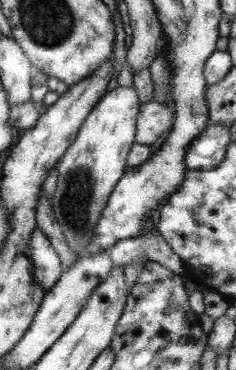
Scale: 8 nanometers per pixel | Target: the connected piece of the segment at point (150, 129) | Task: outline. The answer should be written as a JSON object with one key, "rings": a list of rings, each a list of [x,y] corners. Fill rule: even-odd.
{"rings":[[[151,100],[139,106],[135,125],[134,142],[151,145],[165,136],[174,121],[174,112],[165,104]]]}

